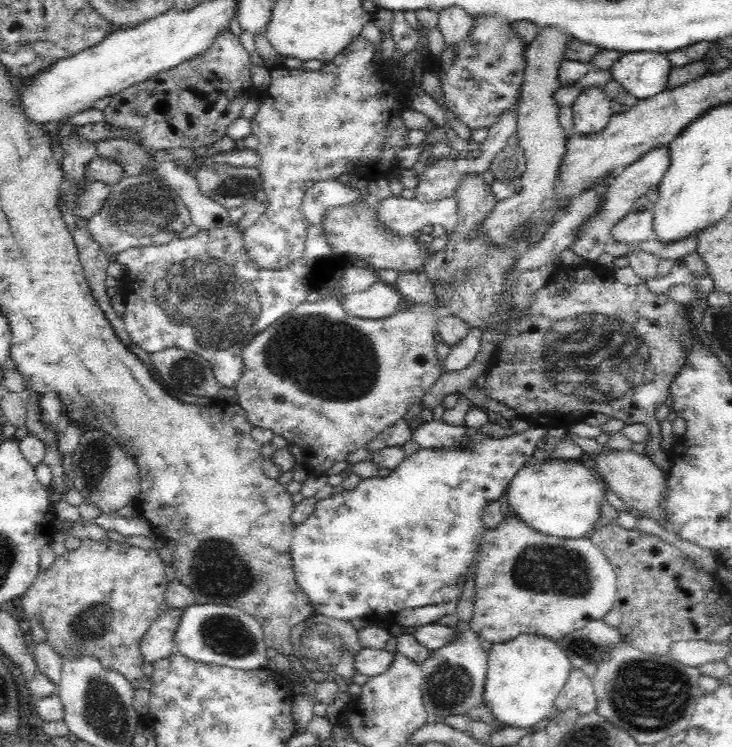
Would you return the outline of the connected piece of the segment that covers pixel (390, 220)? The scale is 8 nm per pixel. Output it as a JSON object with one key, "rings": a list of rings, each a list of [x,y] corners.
{"rings":[[[390,196],[379,207],[381,225],[396,235],[408,236],[419,234],[424,226],[445,225],[449,236],[458,224],[458,206],[454,197],[444,198],[434,203],[420,203],[401,196]]]}

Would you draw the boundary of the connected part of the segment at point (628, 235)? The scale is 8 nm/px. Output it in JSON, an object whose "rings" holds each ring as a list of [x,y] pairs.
{"rings":[[[652,206],[642,212],[634,210],[614,225],[610,234],[614,240],[628,246],[644,242],[644,240],[652,240],[652,216]]]}

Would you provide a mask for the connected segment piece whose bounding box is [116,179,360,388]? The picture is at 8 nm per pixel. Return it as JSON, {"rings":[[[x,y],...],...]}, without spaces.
{"rings":[[[335,179],[316,182],[306,190],[303,197],[301,211],[307,226],[305,250],[296,262],[280,270],[260,268],[243,247],[242,230],[232,223],[220,228],[204,229],[194,236],[168,241],[168,244],[127,248],[117,254],[117,262],[126,266],[125,275],[120,280],[125,302],[124,316],[121,319],[131,342],[150,354],[170,347],[196,352],[210,363],[221,386],[232,388],[244,370],[244,359],[240,355],[244,346],[256,334],[307,301],[306,286],[302,284],[306,276],[306,264],[312,260],[317,260],[321,265],[329,264],[333,260],[334,254],[329,251],[329,244],[323,238],[324,217],[328,214],[328,209],[350,204],[360,198],[356,188],[340,184]]]}

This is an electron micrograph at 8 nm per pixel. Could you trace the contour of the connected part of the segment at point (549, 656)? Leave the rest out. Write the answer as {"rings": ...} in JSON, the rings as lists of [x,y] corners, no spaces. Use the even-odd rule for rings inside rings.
{"rings":[[[520,635],[514,640],[494,644],[488,651],[488,672],[485,673],[484,708],[497,720],[498,725],[530,728],[544,718],[551,718],[556,698],[560,694],[572,663],[557,641],[537,635]]]}

